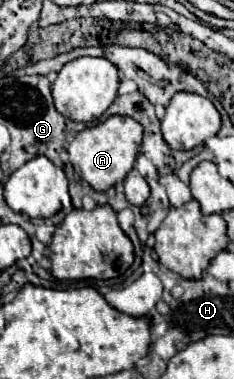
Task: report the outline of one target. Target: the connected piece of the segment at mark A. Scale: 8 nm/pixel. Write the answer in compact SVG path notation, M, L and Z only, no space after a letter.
M108 117L102 123L96 123L94 127L88 127L80 131L74 141L68 145L70 163L74 171L96 191L106 191L108 187L120 183L128 171L134 167L138 147L142 141L142 125L134 121L132 117Z

